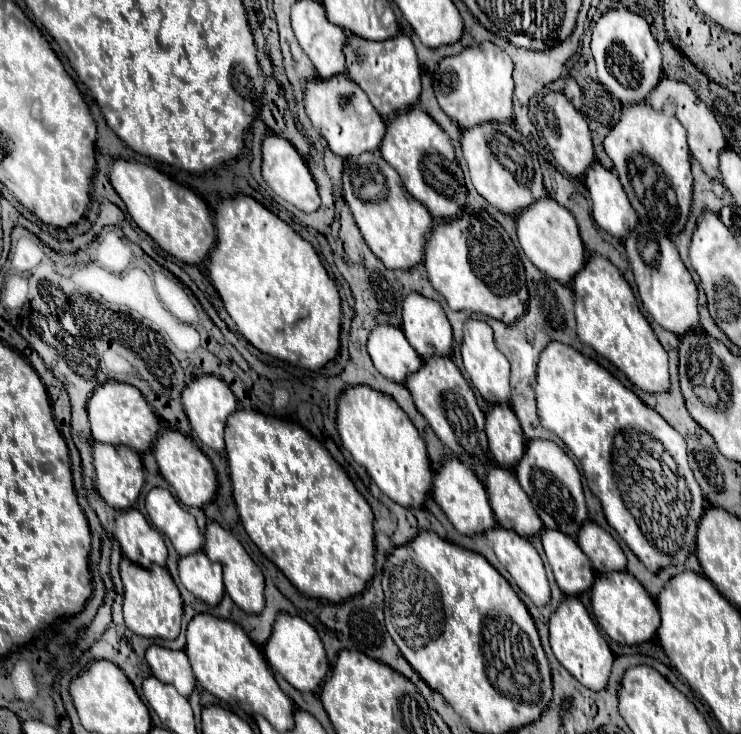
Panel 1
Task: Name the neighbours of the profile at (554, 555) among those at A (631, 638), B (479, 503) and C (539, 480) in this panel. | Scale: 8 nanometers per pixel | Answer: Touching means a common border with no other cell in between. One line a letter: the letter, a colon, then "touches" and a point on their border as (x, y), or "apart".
A: touches (593, 582)
B: apart
C: touches (559, 531)

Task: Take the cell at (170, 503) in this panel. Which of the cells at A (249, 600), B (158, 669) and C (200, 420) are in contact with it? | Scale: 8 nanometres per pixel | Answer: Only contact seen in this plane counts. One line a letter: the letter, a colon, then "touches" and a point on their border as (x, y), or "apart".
A: touches (204, 540)
B: apart
C: apart

